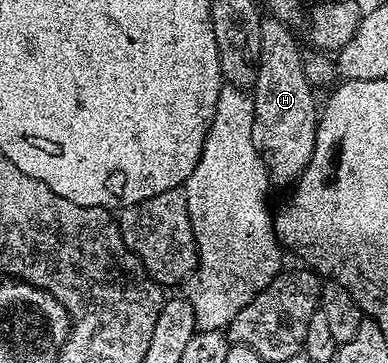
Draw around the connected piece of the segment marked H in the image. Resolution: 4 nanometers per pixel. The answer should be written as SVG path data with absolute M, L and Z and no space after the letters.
M276 17L260 18L262 47L260 66L252 102L254 103L254 143L264 158L273 186L295 186L316 150L318 101L314 87L306 79L305 54L296 50L297 34Z

